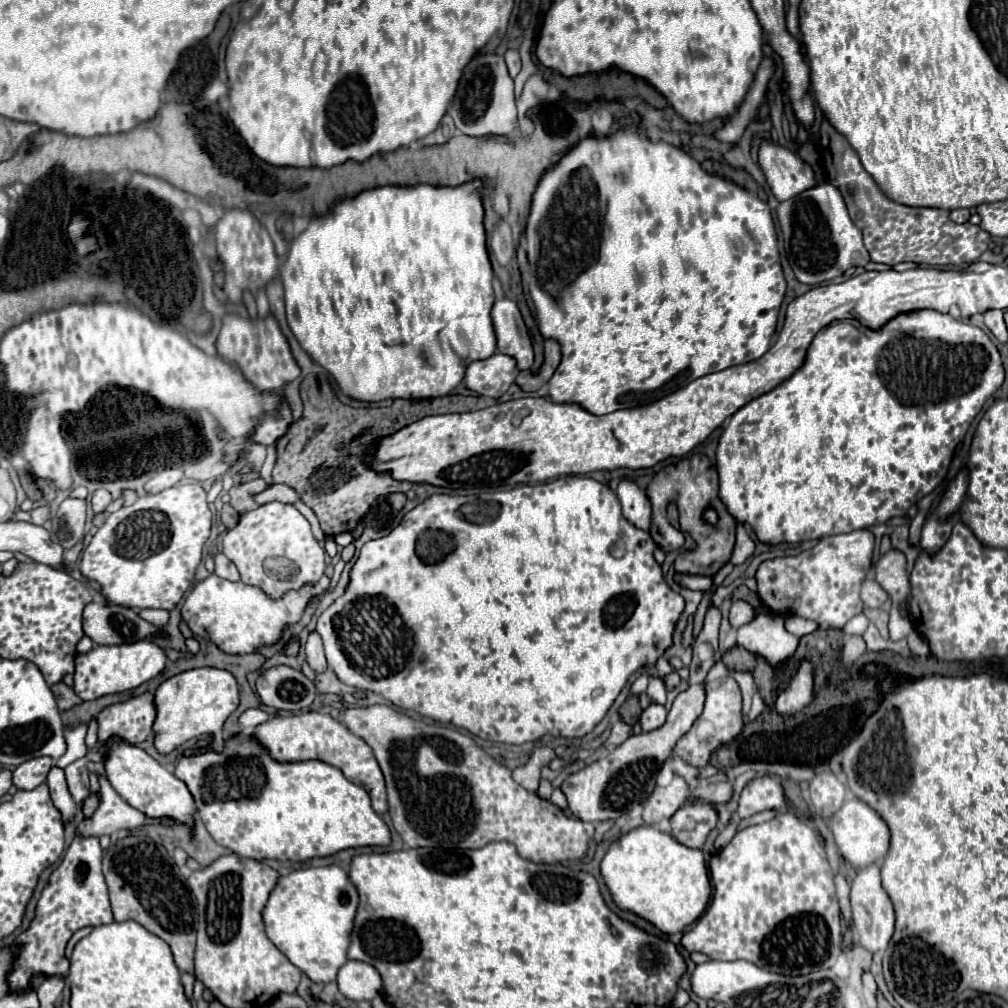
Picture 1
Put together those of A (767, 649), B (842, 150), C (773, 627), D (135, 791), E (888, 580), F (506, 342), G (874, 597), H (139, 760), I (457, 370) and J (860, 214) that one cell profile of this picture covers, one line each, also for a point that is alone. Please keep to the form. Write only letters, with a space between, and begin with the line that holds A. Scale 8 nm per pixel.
A C
B J
D H
E
F
G
I

